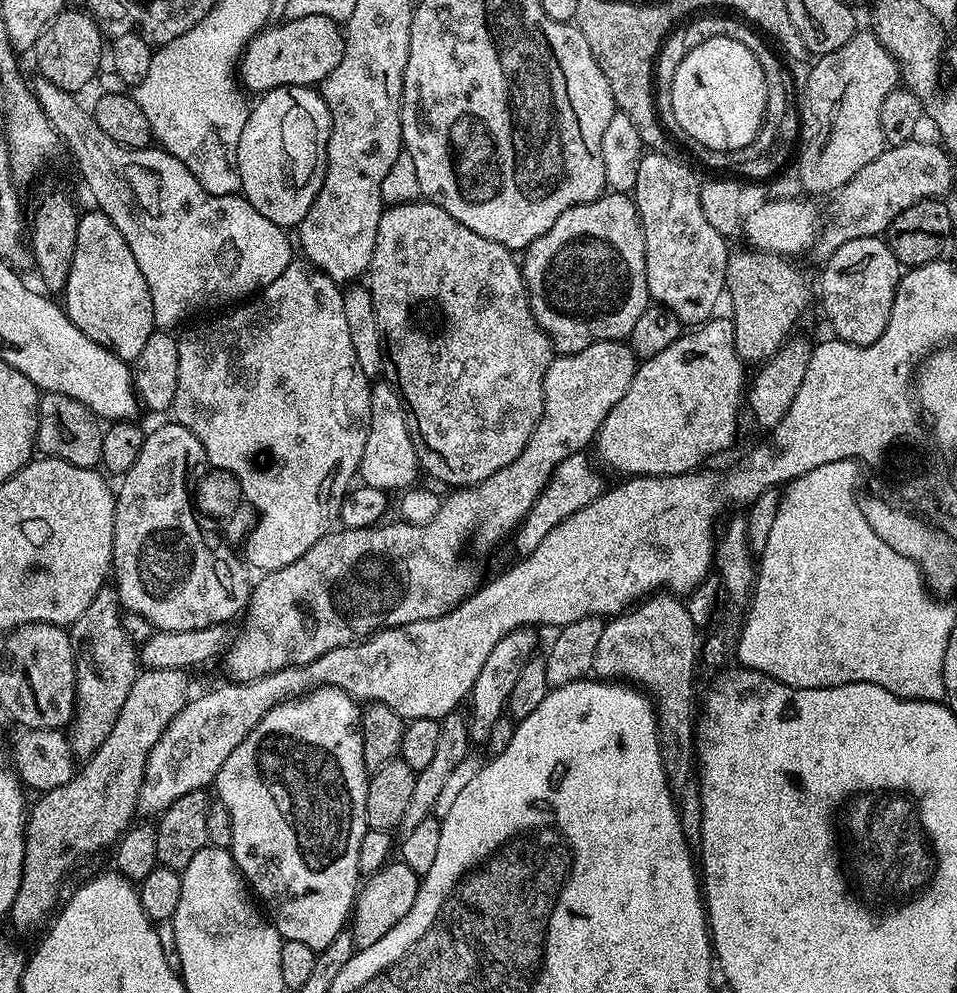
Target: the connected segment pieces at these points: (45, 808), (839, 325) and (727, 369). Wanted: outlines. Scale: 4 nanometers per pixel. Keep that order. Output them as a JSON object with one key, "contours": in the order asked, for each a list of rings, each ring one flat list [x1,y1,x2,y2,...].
{"contours":[[[150,668,141,671,134,686,130,686,126,702,122,702,122,710,118,710,114,730,106,734,106,742,96,748,96,753,87,757,85,764,88,765,84,769,81,767,65,785,55,786,36,796,36,805,33,808,31,805,26,816,22,882,19,883,18,894,15,895,8,915,8,922,18,933,26,934,40,926,42,928,59,903,58,894,64,876,86,855,108,847,111,849,128,831,138,812,136,803,150,752,170,722,174,722,176,715,189,702,188,676,189,673,182,668]],[[880,236,854,238,828,257,820,276,818,300,824,303,824,316,833,328,835,339,848,344,870,346,882,338,886,322,890,322,890,310,894,306,894,294,900,285,902,266]],[[713,318,710,320,705,320,703,324,699,325,695,330,689,331,692,332,689,334,682,334,679,338,674,341,673,344,670,346,666,346,666,350,662,350,662,354,658,354,654,358,650,358,649,360,643,361,637,367,636,373,634,374,634,378,630,382,630,386,626,390,626,394,622,394,622,398,617,402,614,406,614,410,610,410,610,414,606,414,606,418,602,422,602,426,596,432,596,439,594,441,594,449,596,448,596,456,598,459,601,460,604,464,609,464,610,467,613,468,616,472,625,472,623,475,625,477,631,478,634,476,681,476,683,472,691,472,693,470,699,469,701,467,700,464,703,460,708,460,711,456,716,456,719,452,724,452,727,450,728,447,731,446,732,443,736,440,736,420,738,424,738,417,741,415,742,412,742,401,745,399,746,396,746,376,744,380,744,368,746,368,745,361,739,359,736,354,736,339,734,338,734,334,732,333,732,322,731,319,724,318,724,320,719,320,719,318]]]}

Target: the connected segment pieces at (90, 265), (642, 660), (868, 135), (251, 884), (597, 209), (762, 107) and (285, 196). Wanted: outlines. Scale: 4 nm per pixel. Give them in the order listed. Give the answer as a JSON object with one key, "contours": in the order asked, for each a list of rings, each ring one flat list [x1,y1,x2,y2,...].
{"contours":[[[85,211,78,222,78,242,70,278,62,293,62,307,86,338,98,342,120,360,134,362,154,330,150,290,142,270,138,270,138,262,134,262,134,254,130,254,130,246,126,246,126,238,118,234,118,226,104,212,91,211]],[[653,594,605,623,592,663,592,672,599,679,605,682,631,682,643,689,654,701,660,729,660,753,668,775,668,785,672,787,672,796,680,810,680,819,688,826,699,825,702,815,701,809,694,806,700,794,700,777,695,741,698,735,698,708,697,705,696,708,692,705,692,675,696,672,696,656,698,660,702,652,701,641,696,641,696,632,698,625,690,618,688,605,679,595]],[[870,30,857,31,846,46,819,57,815,63,804,84,804,101,798,104,798,175,803,191,821,198,827,192,839,192,862,166,870,166,884,152,880,113,886,96,901,83,902,73,895,58]],[[315,688,305,696,295,696,293,700,287,700,276,704,260,719,258,726,250,730,250,734,238,746,234,746,234,754,222,762,222,770,218,770,214,781,214,789,218,795,219,803,230,810,230,822,232,823,231,853,248,882,248,887,254,893,255,899,262,905,267,919,275,924,284,940,302,942,306,946,317,950,330,946,340,932,345,931,349,923,353,907,356,902,358,881,361,879,358,866,358,846,362,846,362,838,367,834,368,819,366,818,366,790,368,789,369,771,362,758,362,734,360,733,361,705,352,699,352,696,343,692,340,688]],[[609,191,607,194,599,196,597,200,592,201,590,204,579,204,570,210,566,210,557,218,554,226,550,226,550,230,546,230,546,234,542,234,529,248,523,249,522,271,524,274,524,284,528,288,530,310,534,314,536,324,550,338,552,347,557,353,563,354,565,352,586,350,586,346,590,346,594,342,602,342,603,340,623,341,634,330,634,322,638,322,638,318,642,318,642,314,650,307,648,283,646,282,644,231,640,225,640,215,636,213,635,199,623,192]],[[709,36,706,42,702,42,702,46,694,46,694,50,685,52,678,70,674,70,672,109,676,119,675,127,681,128,704,150,732,152,750,146,764,125,768,111,768,87,762,66,758,66,758,58,754,58,754,54,750,54,742,42,734,42,734,38]],[[295,84,272,88,259,97,257,104,251,105,242,138,238,138,238,174,240,192,245,200,270,222,285,230,295,229,306,218,314,198,322,190,322,182,328,169,328,143,332,133,330,106,326,106,323,96,315,87]]]}

